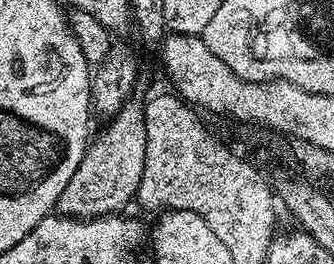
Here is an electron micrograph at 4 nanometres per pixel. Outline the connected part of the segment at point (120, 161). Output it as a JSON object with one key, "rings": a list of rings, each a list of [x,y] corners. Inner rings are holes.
{"rings":[[[132,100],[125,103],[106,123],[103,131],[94,135],[85,156],[73,172],[73,180],[65,184],[57,207],[60,215],[69,218],[105,218],[118,215],[130,202],[136,201],[141,174],[145,172],[144,107]]]}

